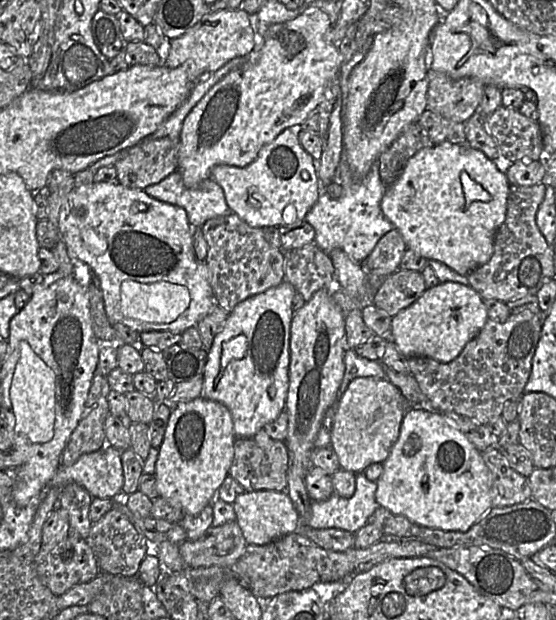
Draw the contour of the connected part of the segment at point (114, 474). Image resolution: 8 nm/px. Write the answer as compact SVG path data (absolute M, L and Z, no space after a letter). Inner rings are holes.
M109 445L95 452L85 453L70 466L60 465L50 480L49 487L75 482L94 498L114 499L123 496L121 454L122 451Z

